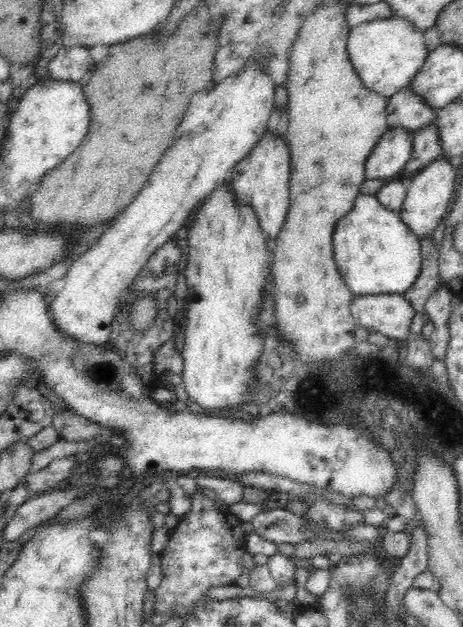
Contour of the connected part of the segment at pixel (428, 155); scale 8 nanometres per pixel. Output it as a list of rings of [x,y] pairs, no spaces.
[[[436,123],[420,128],[413,133],[412,153],[406,165],[402,167],[401,175],[407,183],[417,171],[432,163],[440,156],[440,136]]]

